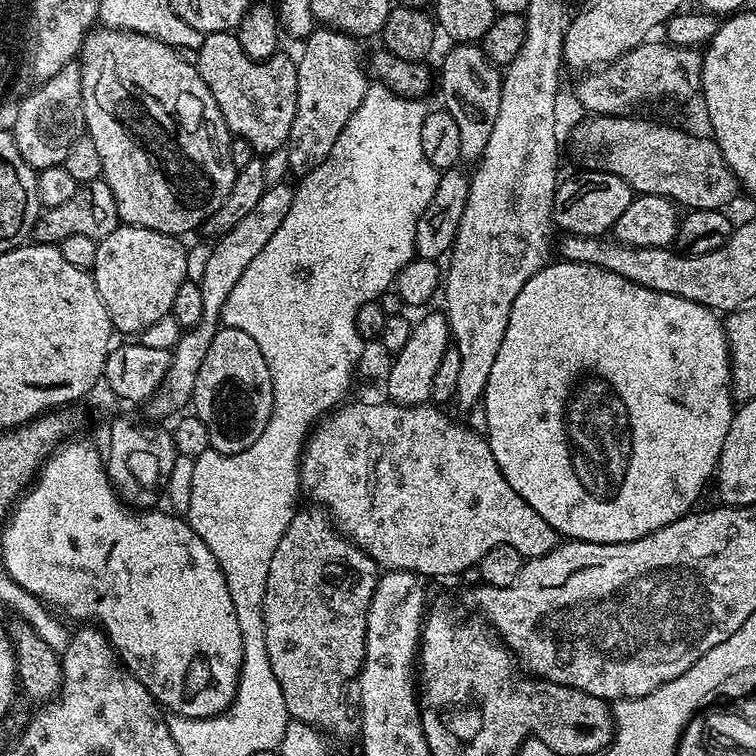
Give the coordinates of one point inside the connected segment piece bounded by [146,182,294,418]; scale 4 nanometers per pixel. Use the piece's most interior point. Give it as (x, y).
(235, 250)

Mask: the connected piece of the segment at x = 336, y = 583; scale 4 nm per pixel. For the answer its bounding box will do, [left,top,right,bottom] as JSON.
[264,507,378,741]

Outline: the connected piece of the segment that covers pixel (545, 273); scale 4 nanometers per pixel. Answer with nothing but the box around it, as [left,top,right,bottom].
[482,262,734,544]

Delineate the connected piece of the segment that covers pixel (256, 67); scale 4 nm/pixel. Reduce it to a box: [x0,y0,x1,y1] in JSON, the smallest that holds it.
[196,32,298,154]

